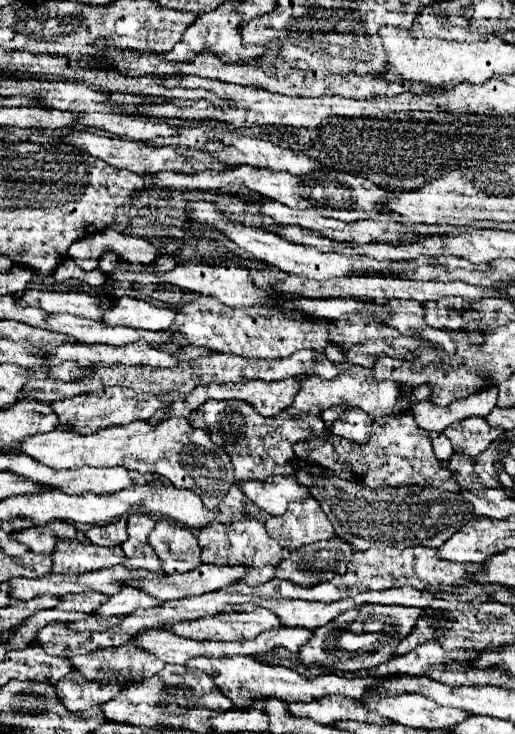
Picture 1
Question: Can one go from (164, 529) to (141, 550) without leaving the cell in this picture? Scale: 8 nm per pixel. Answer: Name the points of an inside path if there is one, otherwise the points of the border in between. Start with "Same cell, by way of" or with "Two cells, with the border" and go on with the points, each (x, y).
Two cells, with the border (156, 519), (155, 528), (148, 536), (148, 542), (161, 560), (162, 572)

